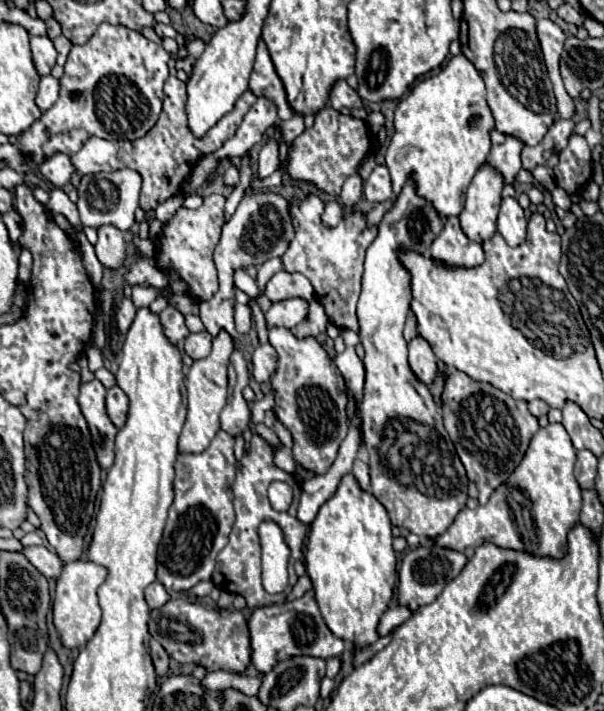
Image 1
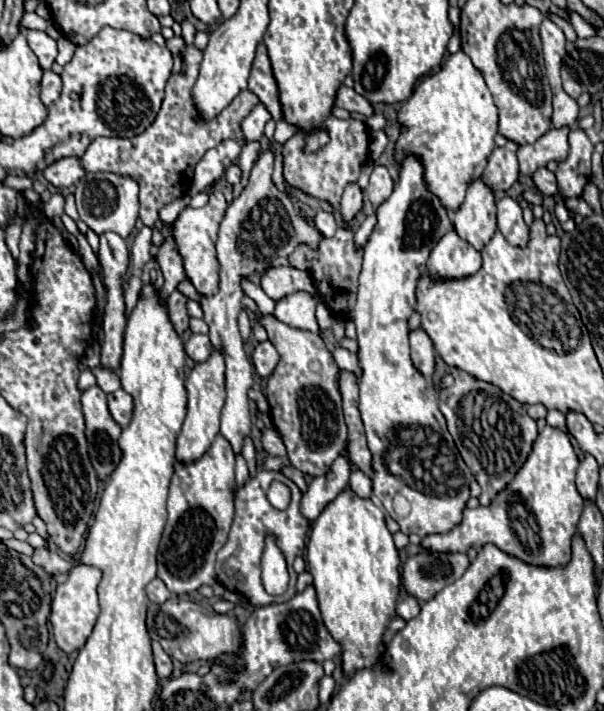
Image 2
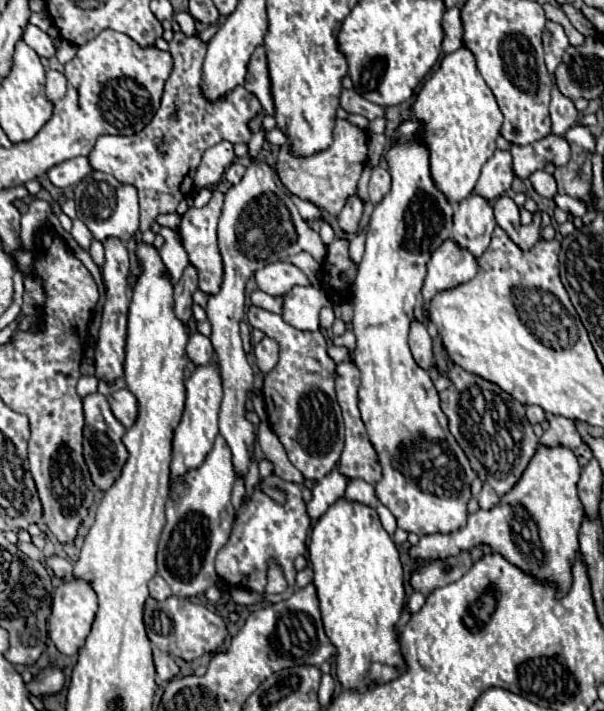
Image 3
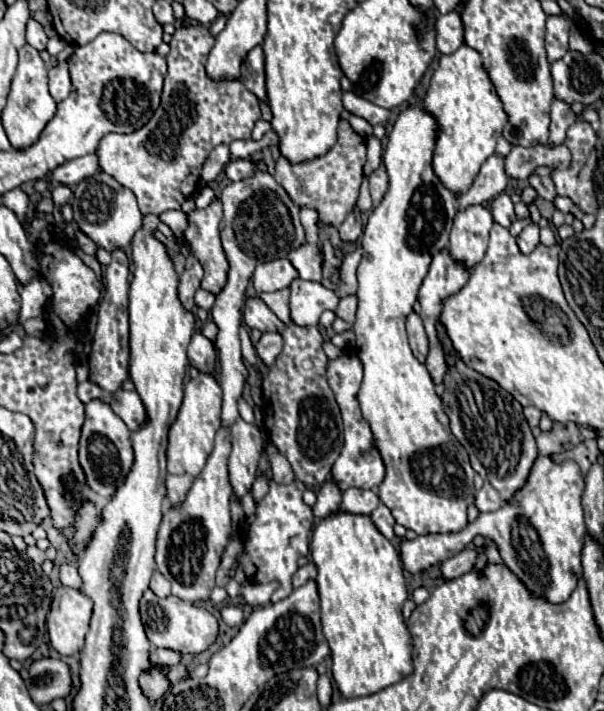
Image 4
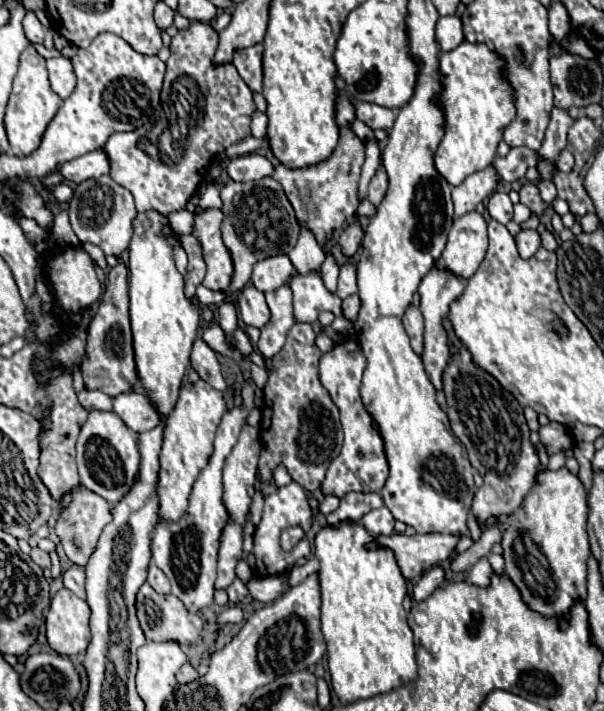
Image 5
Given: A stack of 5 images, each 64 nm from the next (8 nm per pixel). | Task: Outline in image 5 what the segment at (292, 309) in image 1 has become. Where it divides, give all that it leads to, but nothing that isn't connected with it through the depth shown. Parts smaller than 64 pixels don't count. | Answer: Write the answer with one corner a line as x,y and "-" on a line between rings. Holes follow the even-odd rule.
320,270
294,276
290,280
290,288
294,292
294,316
298,322
312,324
324,310
330,310
334,316
342,316
342,300
328,292

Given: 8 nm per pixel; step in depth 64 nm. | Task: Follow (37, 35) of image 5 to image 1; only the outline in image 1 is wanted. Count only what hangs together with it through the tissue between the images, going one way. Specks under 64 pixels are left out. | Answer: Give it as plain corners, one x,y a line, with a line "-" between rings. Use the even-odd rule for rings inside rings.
30,36
30,48
34,56
34,64
40,76
50,74
56,64
56,48
48,36

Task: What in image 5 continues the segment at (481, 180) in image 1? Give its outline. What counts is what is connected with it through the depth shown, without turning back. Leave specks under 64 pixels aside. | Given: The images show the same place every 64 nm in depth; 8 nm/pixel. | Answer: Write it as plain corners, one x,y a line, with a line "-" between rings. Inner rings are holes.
468,212
454,220
452,230
448,232
446,248
436,260
436,266
468,280
478,270
488,248
486,226
484,216
478,212

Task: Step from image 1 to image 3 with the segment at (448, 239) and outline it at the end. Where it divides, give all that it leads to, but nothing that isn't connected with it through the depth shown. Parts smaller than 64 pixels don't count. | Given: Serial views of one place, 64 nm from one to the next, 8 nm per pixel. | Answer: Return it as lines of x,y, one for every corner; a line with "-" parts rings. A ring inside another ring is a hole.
446,240
430,258
428,262
428,274
424,278
422,286
422,308
424,308
424,324
430,324
428,320
428,306
432,298
438,292
456,288
478,272
478,262
470,252
460,250
452,240

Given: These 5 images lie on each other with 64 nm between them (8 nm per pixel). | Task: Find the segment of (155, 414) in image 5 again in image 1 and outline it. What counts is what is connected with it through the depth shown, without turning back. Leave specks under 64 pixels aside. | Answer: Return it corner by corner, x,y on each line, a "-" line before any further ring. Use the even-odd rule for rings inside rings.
117,385
106,394
106,410
116,428
122,428
128,418
128,396

